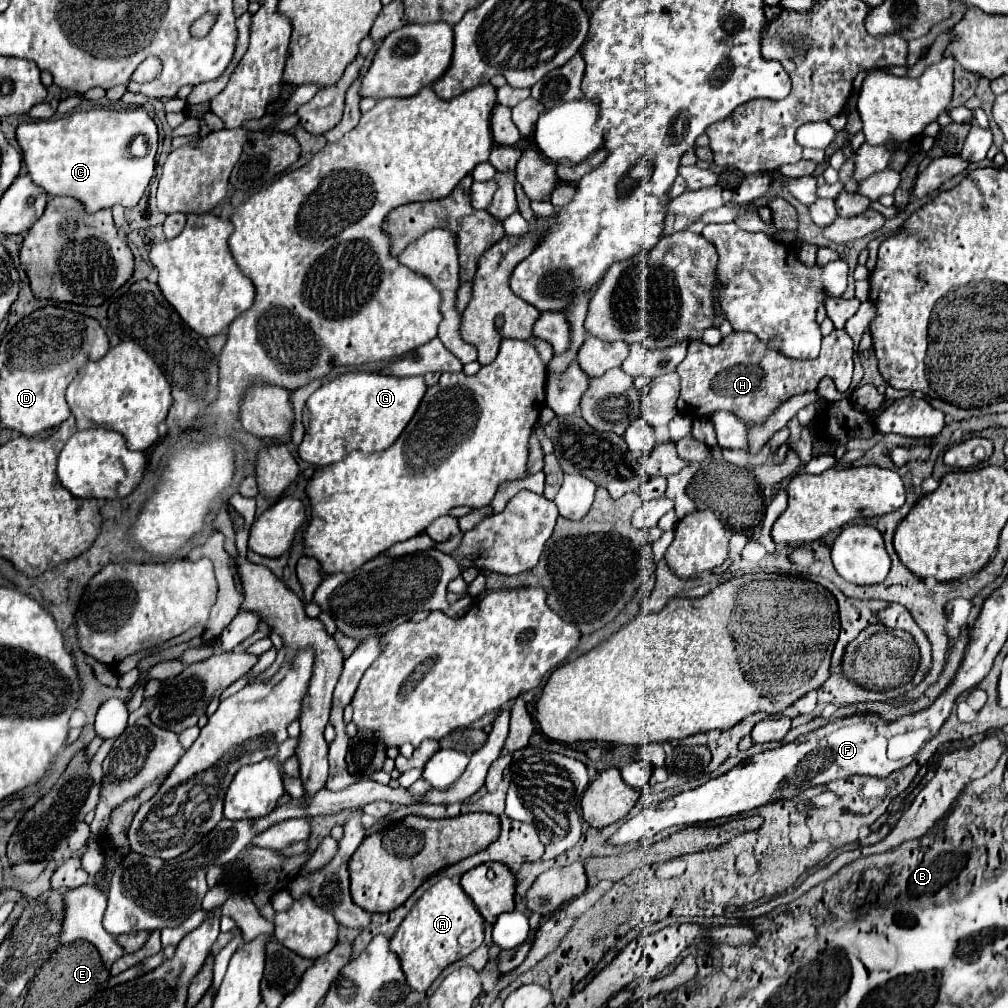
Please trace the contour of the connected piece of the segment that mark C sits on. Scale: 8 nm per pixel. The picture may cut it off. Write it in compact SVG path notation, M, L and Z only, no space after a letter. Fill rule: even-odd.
M85 110L59 120L21 122L17 126L17 142L35 184L45 188L49 196L73 196L81 200L89 212L115 204L125 208L135 206L155 172L157 126L143 110ZM139 134L147 136L149 152L143 158L133 158L129 144Z

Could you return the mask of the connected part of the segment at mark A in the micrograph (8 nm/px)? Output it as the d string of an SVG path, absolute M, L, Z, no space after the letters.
M441 878L437 884L433 884L411 908L411 912L391 938L391 950L401 960L407 984L417 992L425 992L443 968L481 946L483 924L483 916L477 912L475 904L455 880Z

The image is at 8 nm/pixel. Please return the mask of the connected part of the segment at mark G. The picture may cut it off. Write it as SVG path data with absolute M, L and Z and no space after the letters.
M347 372L315 390L303 408L305 438L299 446L301 460L313 466L329 466L351 450L387 450L413 418L427 384L423 376L391 376L379 372Z

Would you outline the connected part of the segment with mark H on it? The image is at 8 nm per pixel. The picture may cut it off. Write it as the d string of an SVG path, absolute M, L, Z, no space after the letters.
M833 330L829 336L823 336L821 354L815 360L789 360L789 356L761 346L751 332L731 332L717 346L691 340L685 360L677 366L677 374L681 376L681 394L677 400L679 414L709 418L717 410L727 410L753 428L765 424L785 400L797 394L815 392L825 376L835 382L839 392L845 392L853 376L853 340L845 330Z

